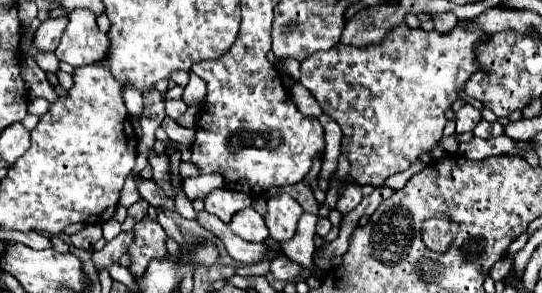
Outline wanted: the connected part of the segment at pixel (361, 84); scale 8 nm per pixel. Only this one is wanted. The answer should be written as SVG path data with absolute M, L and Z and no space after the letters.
M407 24L397 26L381 44L355 48L347 44L337 44L327 52L315 52L301 62L299 82L315 96L323 112L327 112L343 130L343 152L349 152L351 172L347 178L353 178L359 184L383 186L383 182L407 170L419 154L433 152L433 158L439 160L445 152L437 146L445 128L445 110L459 98L459 90L465 86L467 78L479 68L475 62L475 46L487 40L485 32L467 32L461 26L455 26L449 34L439 34L435 30L413 30Z

